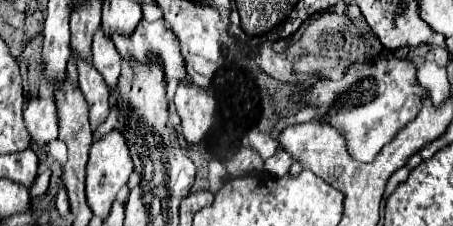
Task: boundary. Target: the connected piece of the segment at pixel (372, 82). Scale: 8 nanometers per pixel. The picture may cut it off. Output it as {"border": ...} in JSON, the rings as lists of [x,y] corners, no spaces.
{"border":[[[377,56],[367,62],[353,62],[341,80],[319,78],[307,90],[289,96],[289,104],[305,104],[317,110],[317,120],[341,132],[347,142],[347,152],[353,160],[371,162],[379,150],[389,144],[401,128],[417,118],[423,98],[429,96],[417,80],[417,66],[411,60]]]}

